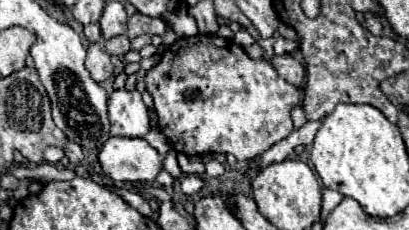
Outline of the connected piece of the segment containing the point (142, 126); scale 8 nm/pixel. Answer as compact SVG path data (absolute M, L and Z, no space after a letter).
M113 90L109 96L111 136L143 138L149 132L149 112L137 90Z

